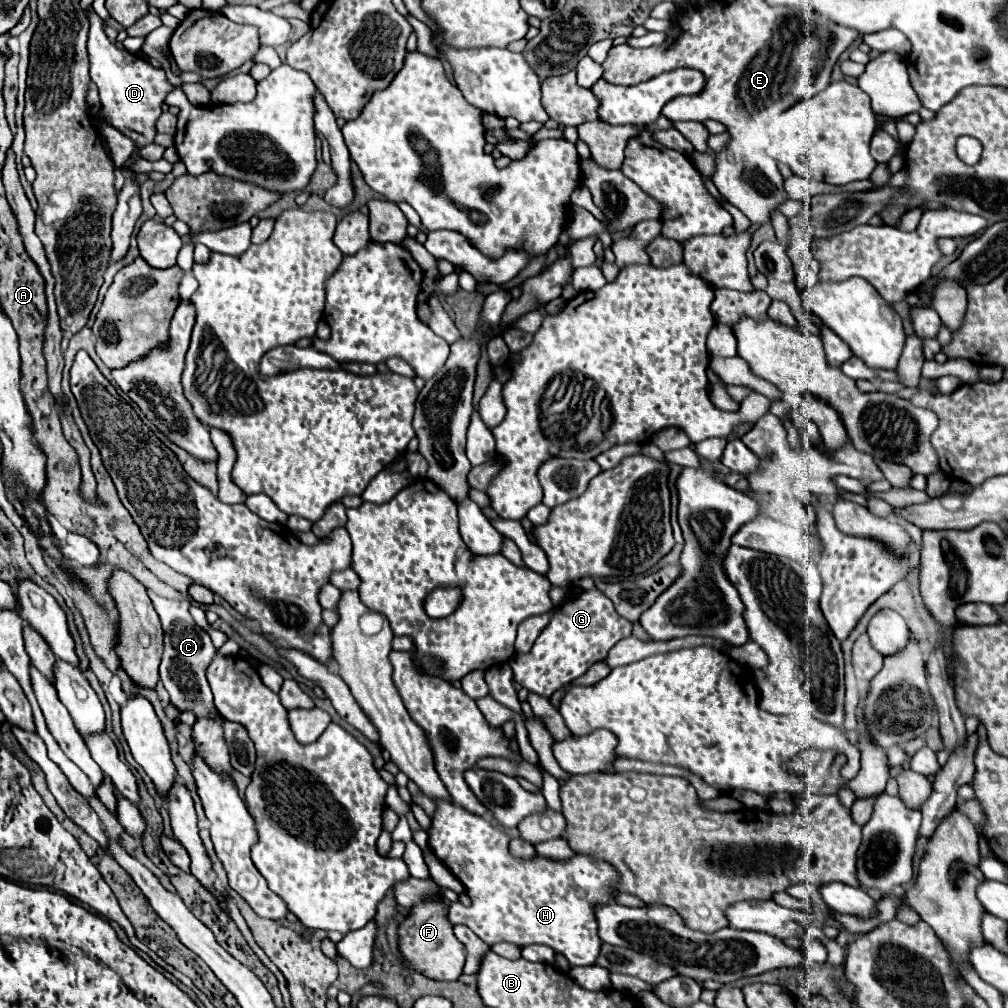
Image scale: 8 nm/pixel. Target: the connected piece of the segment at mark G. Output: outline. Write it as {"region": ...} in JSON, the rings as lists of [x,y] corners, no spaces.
{"region":[[[586,590],[578,598],[566,600],[558,612],[550,618],[546,628],[536,638],[532,650],[528,654],[516,654],[510,660],[510,666],[514,670],[514,680],[526,686],[526,690],[532,690],[544,698],[548,698],[554,690],[574,682],[586,670],[600,660],[606,660],[610,648],[632,634],[632,624],[612,614],[612,600],[604,596],[600,590]]]}

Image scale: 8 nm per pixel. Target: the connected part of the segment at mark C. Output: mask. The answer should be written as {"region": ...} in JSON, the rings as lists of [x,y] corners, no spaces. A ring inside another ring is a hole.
{"region":[[[152,596],[154,608],[164,628],[164,656],[160,664],[160,680],[170,694],[170,702],[182,712],[194,712],[194,706],[214,706],[206,678],[206,668],[214,660],[214,644],[210,636],[192,620],[188,600],[166,600]]]}

